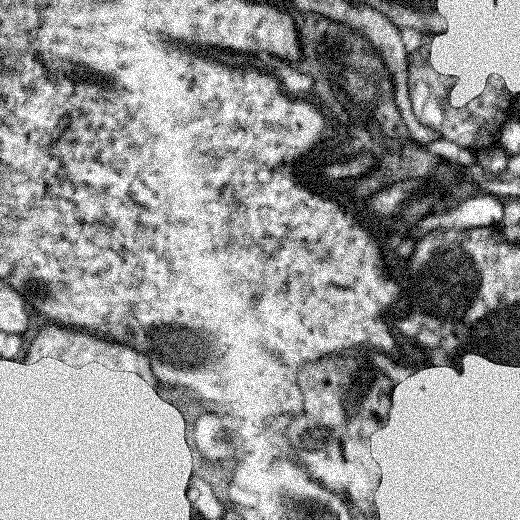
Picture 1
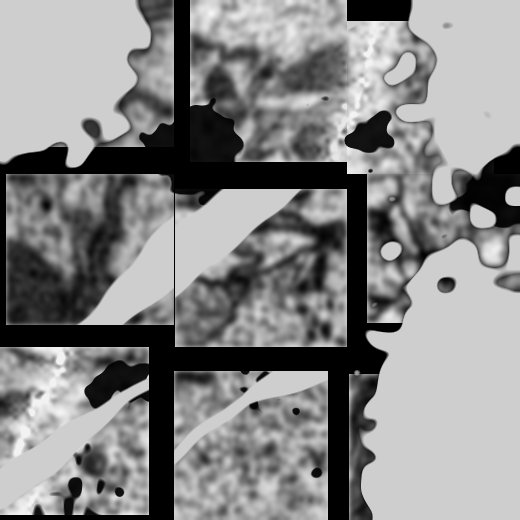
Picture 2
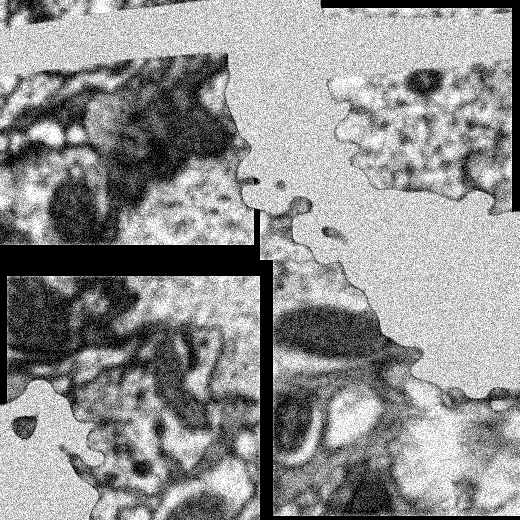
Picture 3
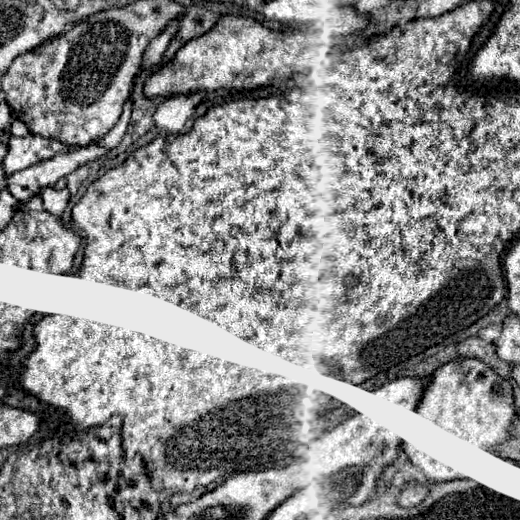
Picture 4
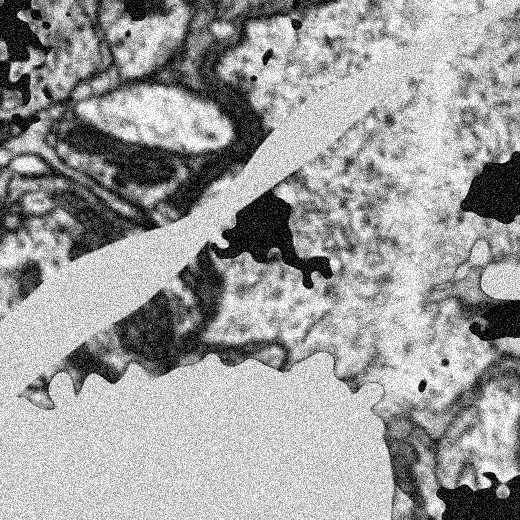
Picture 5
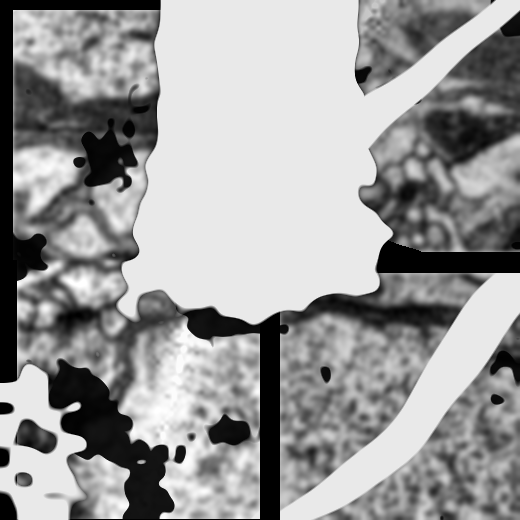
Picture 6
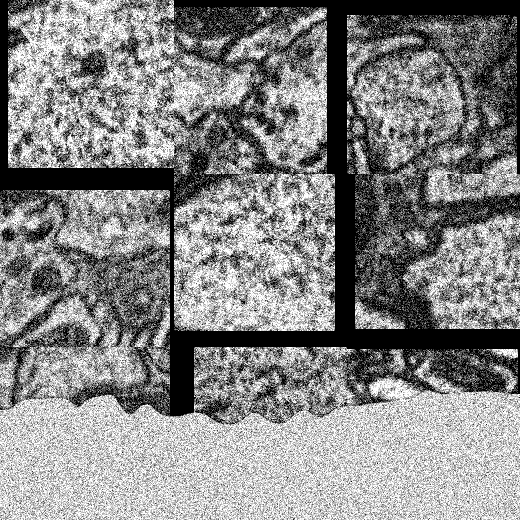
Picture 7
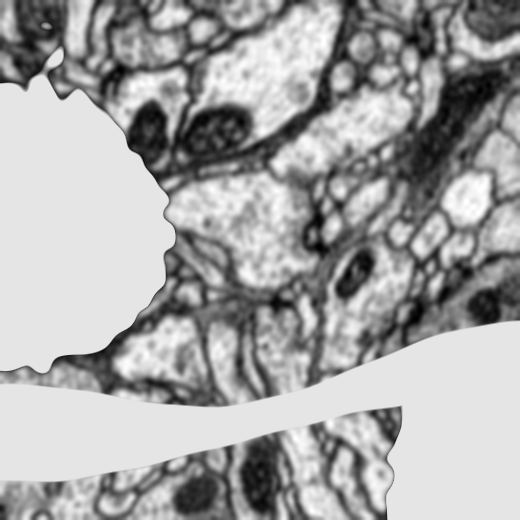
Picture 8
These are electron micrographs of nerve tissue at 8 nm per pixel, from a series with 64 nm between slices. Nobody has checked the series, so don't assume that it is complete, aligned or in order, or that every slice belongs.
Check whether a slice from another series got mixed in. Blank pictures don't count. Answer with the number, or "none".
8

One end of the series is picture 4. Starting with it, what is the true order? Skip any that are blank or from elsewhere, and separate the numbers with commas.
4, 6, 2, 3, 1, 7, 5

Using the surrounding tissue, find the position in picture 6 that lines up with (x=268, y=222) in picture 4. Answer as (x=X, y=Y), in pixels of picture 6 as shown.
(x=309, y=435)

